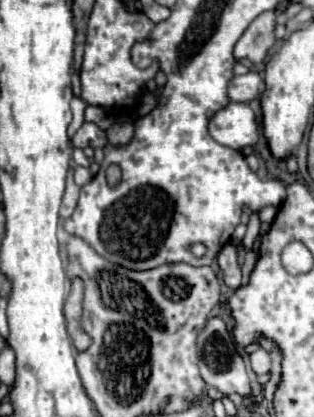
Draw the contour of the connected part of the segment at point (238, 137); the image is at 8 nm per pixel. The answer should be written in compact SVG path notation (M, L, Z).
M231 102L225 110L219 110L209 122L209 134L215 142L229 146L233 150L243 150L245 146L255 146L259 142L259 126L255 112L249 104Z

